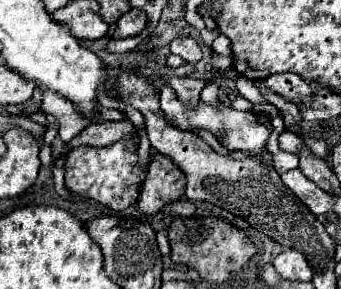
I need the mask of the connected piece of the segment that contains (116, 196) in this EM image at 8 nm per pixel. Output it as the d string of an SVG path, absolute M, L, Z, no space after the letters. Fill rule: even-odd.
M127 137L107 147L73 147L65 161L65 185L85 199L95 199L109 205L113 211L123 211L139 197L139 185L145 179L145 171L139 167L137 159L137 147L139 137Z

